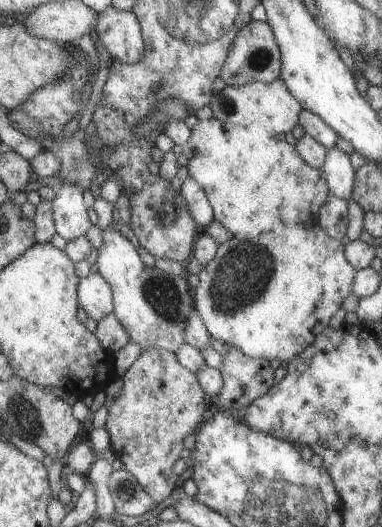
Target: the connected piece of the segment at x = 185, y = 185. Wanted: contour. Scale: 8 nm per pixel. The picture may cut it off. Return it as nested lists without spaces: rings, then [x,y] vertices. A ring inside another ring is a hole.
[[[189,175],[183,180],[183,183],[178,185],[189,207],[189,214],[195,219],[199,228],[204,230],[214,220],[214,210],[207,194]]]

